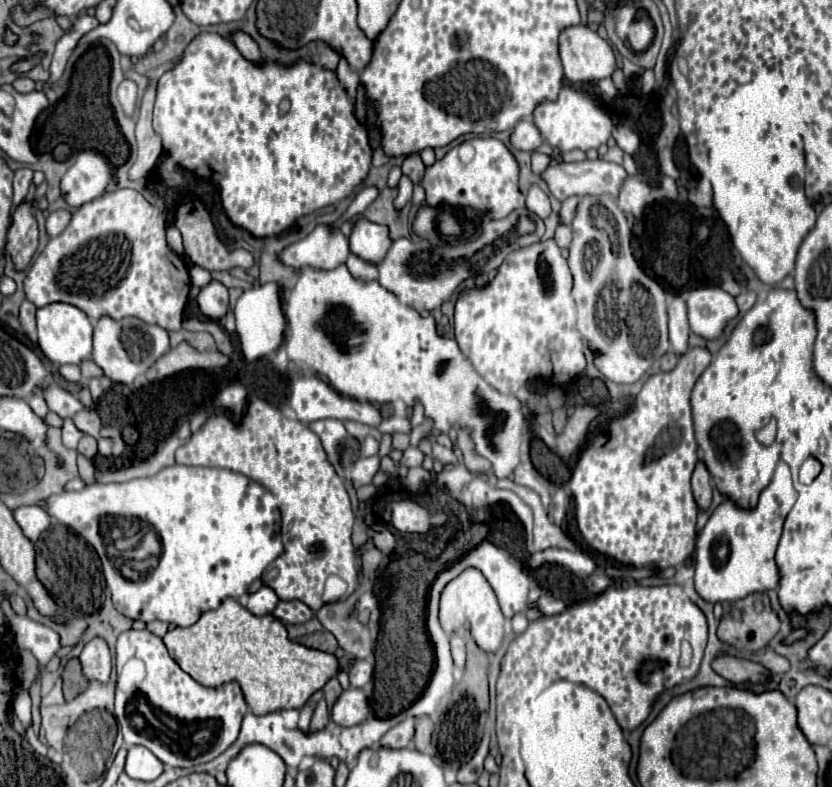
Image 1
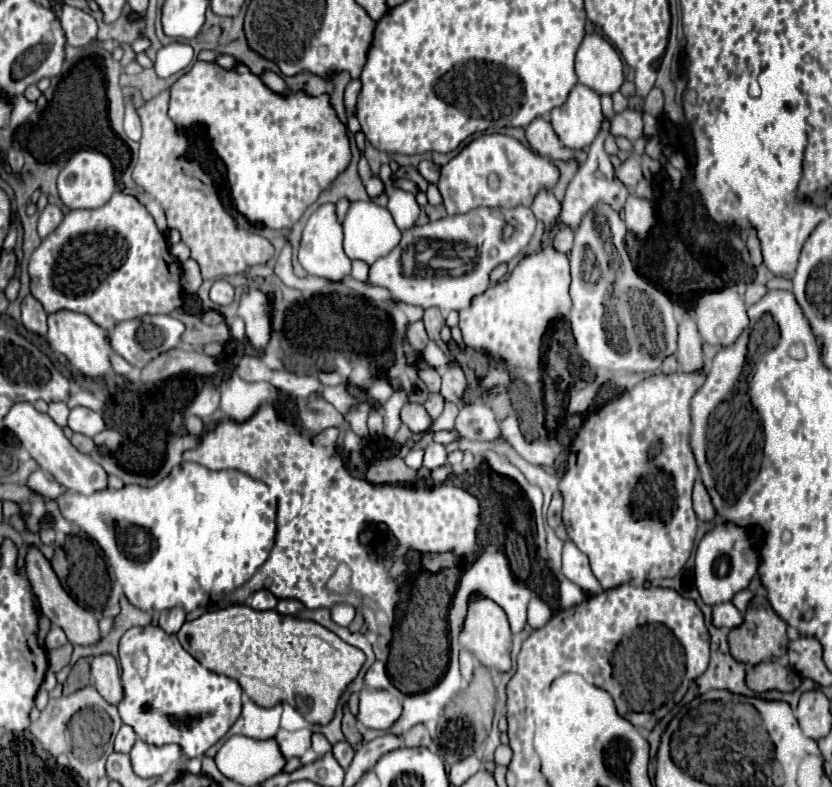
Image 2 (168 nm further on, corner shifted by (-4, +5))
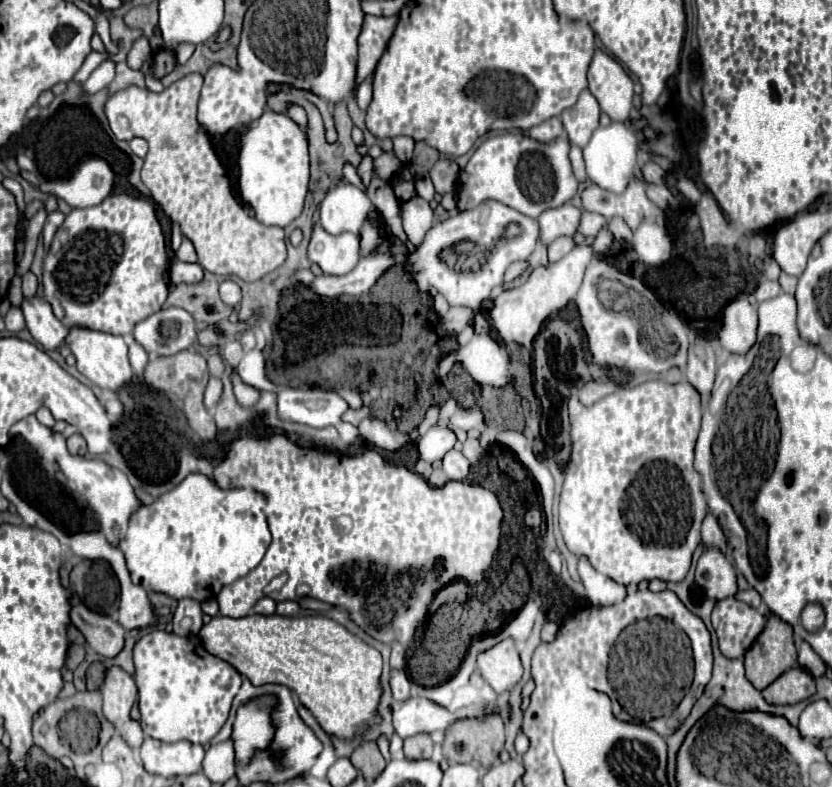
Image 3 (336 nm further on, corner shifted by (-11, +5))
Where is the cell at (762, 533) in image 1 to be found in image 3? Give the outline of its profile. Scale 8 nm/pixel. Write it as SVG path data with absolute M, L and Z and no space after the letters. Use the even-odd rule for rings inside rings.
M709 547L697 561L695 581L715 601L733 597L739 591L733 559L715 547Z

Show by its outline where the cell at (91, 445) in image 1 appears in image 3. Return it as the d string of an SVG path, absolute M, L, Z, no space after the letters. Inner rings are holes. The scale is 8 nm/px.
M75 433L67 439L67 447L73 455L81 455L81 457L87 455L87 441L83 441L83 435L79 435L79 433Z

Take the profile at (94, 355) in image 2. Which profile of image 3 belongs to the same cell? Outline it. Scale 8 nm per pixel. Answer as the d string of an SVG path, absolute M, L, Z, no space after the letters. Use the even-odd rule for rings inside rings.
M71 327L69 329L69 335L65 339L65 345L75 355L79 373L83 373L91 383L95 383L101 389L117 391L133 375L131 365L129 365L129 359L127 359L127 343L125 343L125 339L121 335L101 333L101 331L83 329L83 327Z

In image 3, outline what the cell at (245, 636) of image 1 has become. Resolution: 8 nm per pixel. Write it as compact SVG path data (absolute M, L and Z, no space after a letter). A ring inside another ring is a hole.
M215 615L199 631L201 643L205 643L207 653L233 665L243 677L247 677L255 687L267 683L279 683L297 693L303 707L307 707L327 735L337 735L349 739L367 723L379 721L375 709L381 697L381 653L361 641L357 635L349 633L343 625L335 623L323 615L303 615L303 617L283 617L283 615L247 615L247 617L223 617Z

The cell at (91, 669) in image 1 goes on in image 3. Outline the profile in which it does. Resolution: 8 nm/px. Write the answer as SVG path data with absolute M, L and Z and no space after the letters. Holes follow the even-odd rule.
M109 667L101 693L103 715L117 727L131 747L139 747L143 743L143 731L141 725L129 717L129 711L137 701L137 687L133 677L121 667Z

